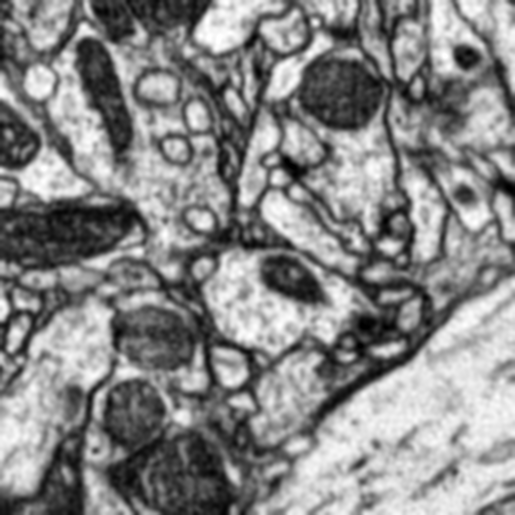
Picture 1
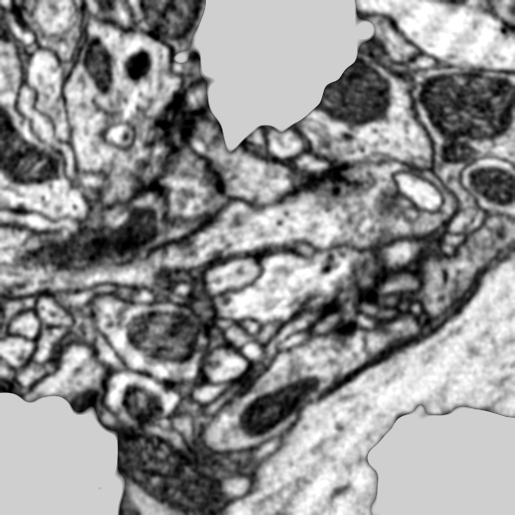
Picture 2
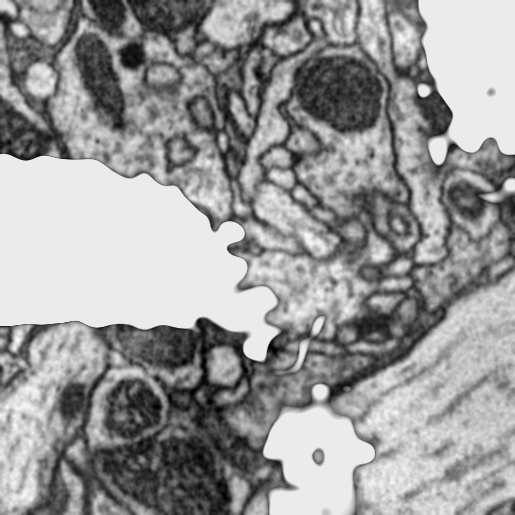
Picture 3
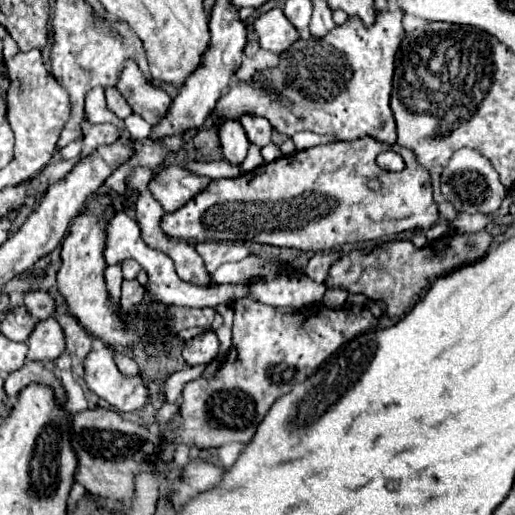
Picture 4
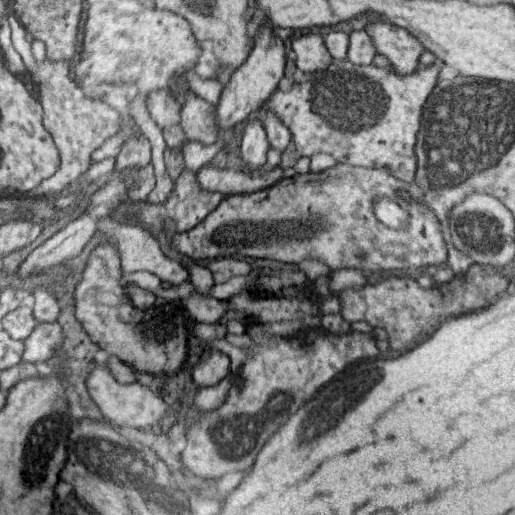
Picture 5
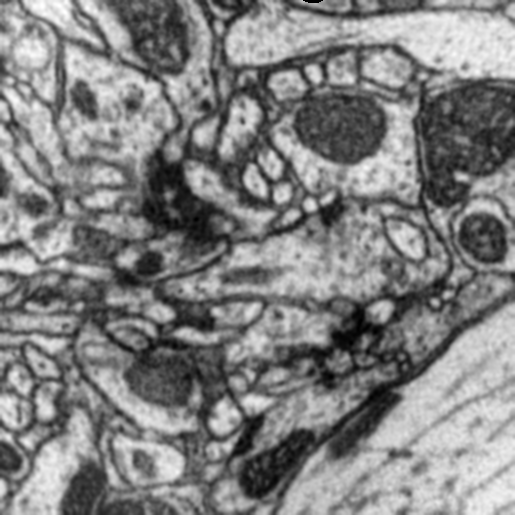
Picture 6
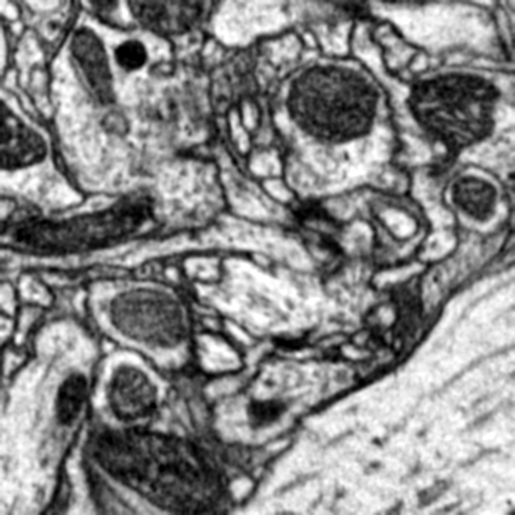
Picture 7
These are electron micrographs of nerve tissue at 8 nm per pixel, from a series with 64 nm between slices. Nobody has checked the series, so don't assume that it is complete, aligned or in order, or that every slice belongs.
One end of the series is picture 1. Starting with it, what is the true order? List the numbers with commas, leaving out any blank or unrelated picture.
1, 3, 7, 2, 6, 5, 4

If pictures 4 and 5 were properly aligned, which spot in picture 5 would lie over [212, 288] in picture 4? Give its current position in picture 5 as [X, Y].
[224, 300]

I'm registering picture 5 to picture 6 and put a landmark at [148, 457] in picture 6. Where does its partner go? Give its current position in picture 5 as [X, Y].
[129, 399]

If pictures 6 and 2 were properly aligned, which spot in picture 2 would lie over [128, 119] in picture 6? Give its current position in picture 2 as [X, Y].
[133, 79]

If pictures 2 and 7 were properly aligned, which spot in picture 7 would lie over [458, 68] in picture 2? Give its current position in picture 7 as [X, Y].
[451, 64]

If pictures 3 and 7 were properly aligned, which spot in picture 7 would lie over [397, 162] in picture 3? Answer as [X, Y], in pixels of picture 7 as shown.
[392, 165]

